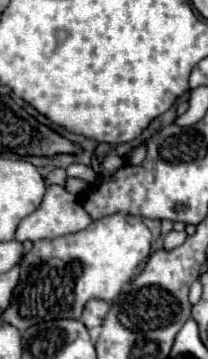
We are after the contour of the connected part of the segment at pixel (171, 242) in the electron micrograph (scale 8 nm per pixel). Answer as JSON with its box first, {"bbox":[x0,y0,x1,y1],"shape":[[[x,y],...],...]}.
{"bbox":[164,231,186,249],"shape":[[[170,231],[166,237],[164,237],[164,249],[174,249],[178,245],[182,245],[186,239],[186,233],[184,231]]]}

